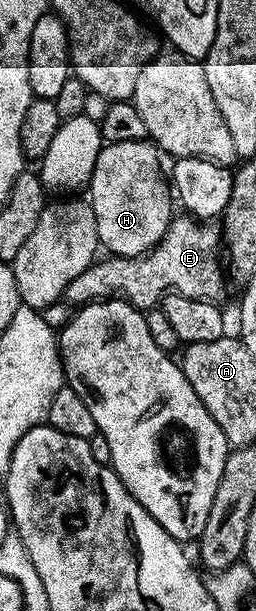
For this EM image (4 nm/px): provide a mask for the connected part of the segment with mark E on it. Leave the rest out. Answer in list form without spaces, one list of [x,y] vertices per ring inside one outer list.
[[[180,213],[172,219],[165,235],[152,250],[132,258],[105,257],[92,262],[63,293],[65,300],[83,305],[109,297],[123,297],[134,307],[155,308],[169,293],[191,299],[220,301],[226,284],[226,267],[222,262],[222,231],[208,221]]]

